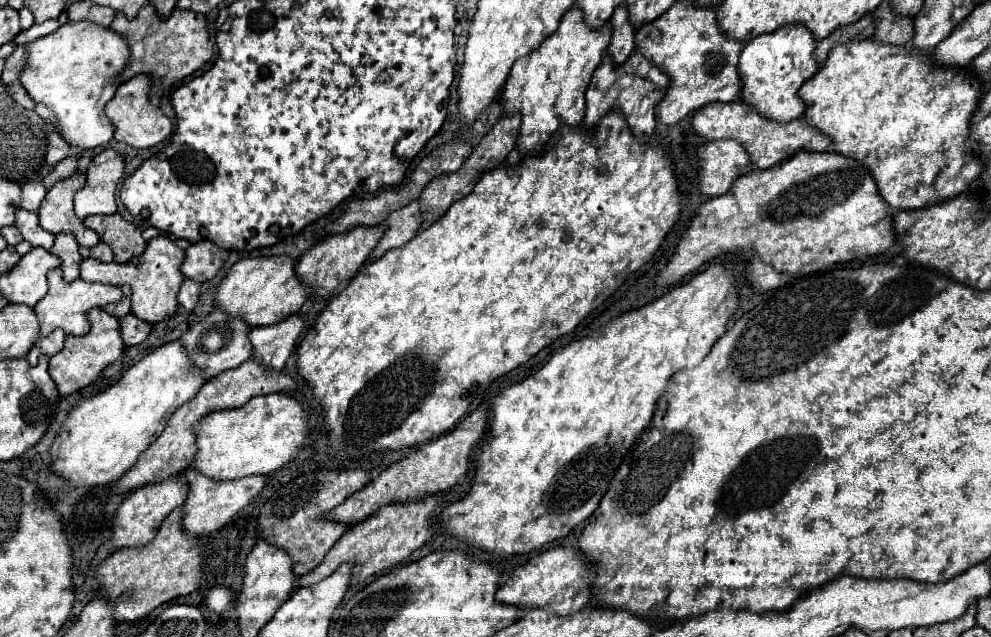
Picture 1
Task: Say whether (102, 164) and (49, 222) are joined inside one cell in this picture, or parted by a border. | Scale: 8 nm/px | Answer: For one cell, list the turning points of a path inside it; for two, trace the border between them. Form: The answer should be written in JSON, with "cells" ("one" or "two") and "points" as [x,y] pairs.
{"cells":"two","points":[[83,220],[79,219],[77,217],[77,214],[75,213],[74,198],[75,195],[78,194],[78,192],[86,185],[85,175]]}

